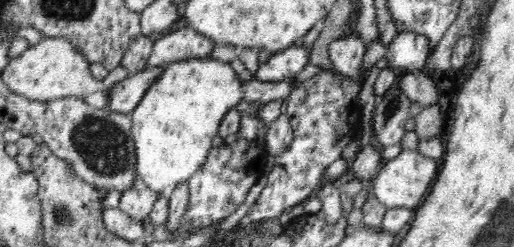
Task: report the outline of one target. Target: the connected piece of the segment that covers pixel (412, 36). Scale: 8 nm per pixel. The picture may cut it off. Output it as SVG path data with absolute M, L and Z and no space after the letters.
M409 30L397 32L386 48L386 57L381 65L391 69L421 70L431 51L426 35Z

